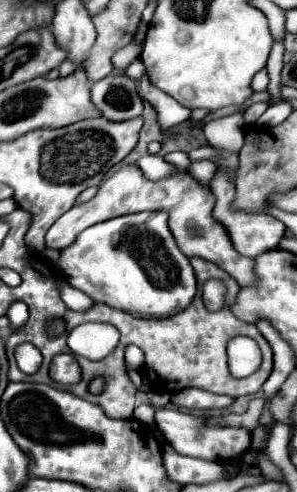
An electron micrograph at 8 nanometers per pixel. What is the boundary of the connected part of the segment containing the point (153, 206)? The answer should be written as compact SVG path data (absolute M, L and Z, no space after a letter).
M126 164L98 186L98 194L90 202L72 206L66 214L62 214L52 224L52 228L46 234L46 246L54 248L54 250L62 250L72 240L76 240L76 236L82 230L98 224L98 222L104 222L104 220L110 220L116 216L124 216L124 214L132 214L132 212L164 210L170 214L168 224L176 238L176 244L186 256L198 256L198 258L214 262L216 266L226 270L232 278L236 278L236 282L240 286L252 284L254 282L254 274L252 274L254 260L244 258L234 250L234 244L228 238L226 226L212 216L214 204L216 204L216 198L214 198L210 186L200 184L188 170L174 168L174 172L170 176L160 178L160 180L150 180L144 176L144 172L136 164Z

